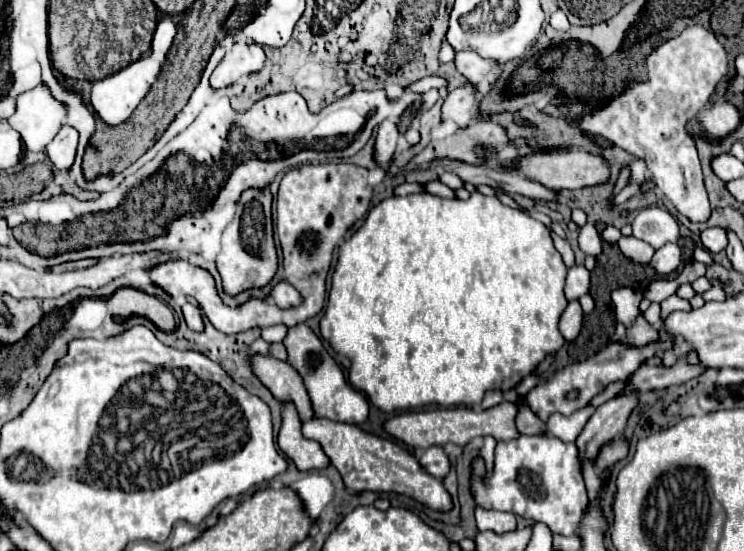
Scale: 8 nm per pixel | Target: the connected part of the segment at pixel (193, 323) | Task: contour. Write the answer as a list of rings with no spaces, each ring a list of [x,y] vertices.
[[[186,302],[182,306],[182,314],[184,314],[184,320],[186,320],[186,324],[188,324],[190,330],[196,330],[196,332],[204,330],[204,322],[202,322],[202,316],[200,316],[200,312],[198,312],[196,306],[192,306],[192,304]]]

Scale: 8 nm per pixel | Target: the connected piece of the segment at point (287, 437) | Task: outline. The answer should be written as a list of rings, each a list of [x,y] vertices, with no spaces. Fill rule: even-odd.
[[[282,416],[278,446],[296,464],[300,472],[320,470],[320,468],[330,466],[330,458],[324,454],[322,446],[302,436],[300,416]]]

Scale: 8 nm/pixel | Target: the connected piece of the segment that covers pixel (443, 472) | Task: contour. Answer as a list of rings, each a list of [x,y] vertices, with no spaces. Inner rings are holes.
[[[432,446],[424,450],[424,454],[420,456],[420,464],[426,472],[430,472],[434,478],[440,478],[440,480],[446,478],[450,472],[450,458],[440,446]]]

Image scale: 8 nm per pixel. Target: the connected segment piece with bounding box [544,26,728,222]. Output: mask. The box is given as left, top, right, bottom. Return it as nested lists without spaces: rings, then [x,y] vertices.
[[[688,26],[678,38],[672,38],[668,42],[664,42],[660,48],[656,48],[648,60],[648,80],[646,82],[638,82],[632,84],[628,90],[624,90],[622,94],[618,94],[616,98],[604,102],[598,110],[590,110],[588,104],[584,102],[576,102],[576,100],[568,100],[564,96],[560,96],[556,90],[552,90],[548,94],[548,106],[544,108],[544,112],[556,116],[556,118],[580,118],[580,128],[602,136],[606,140],[610,140],[614,146],[626,150],[628,154],[632,154],[634,158],[640,158],[646,162],[658,190],[676,206],[676,210],[686,216],[690,222],[708,222],[710,218],[710,202],[706,196],[706,188],[704,188],[704,178],[702,178],[702,168],[700,168],[700,160],[696,154],[696,146],[694,146],[694,138],[686,132],[686,122],[698,112],[702,110],[716,84],[720,82],[722,76],[726,76],[728,72],[728,60],[726,60],[726,52],[722,48],[722,44],[716,40],[716,36],[702,28],[702,26]]]

